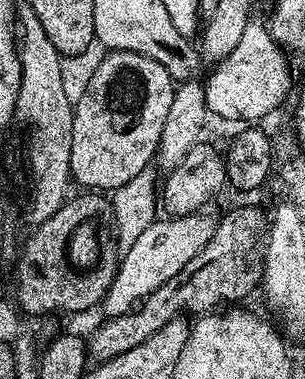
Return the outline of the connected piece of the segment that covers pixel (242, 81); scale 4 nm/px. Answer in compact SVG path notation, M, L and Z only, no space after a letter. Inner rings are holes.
M256 20L246 24L246 31L239 46L225 59L216 63L209 74L209 82L204 83L206 108L210 115L218 114L229 122L237 124L253 124L256 118L265 118L289 94L289 62L285 59L286 51L277 45L277 41L270 37L268 29Z

